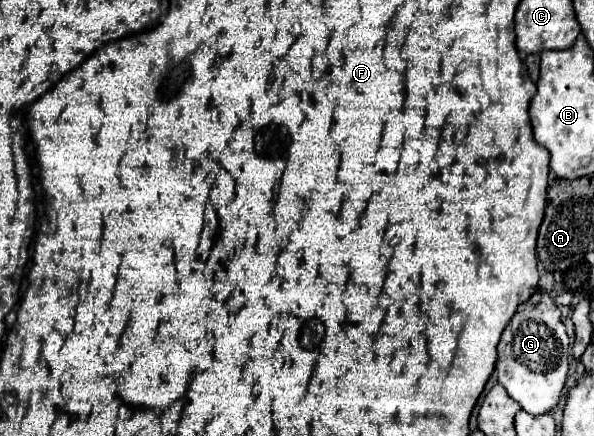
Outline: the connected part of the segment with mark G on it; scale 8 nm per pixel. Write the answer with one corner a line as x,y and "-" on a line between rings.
539,290
527,302
519,304
515,316
501,334
497,352
497,380
507,394
529,414
551,412
561,398
567,378
569,338
561,322
561,312
547,292

